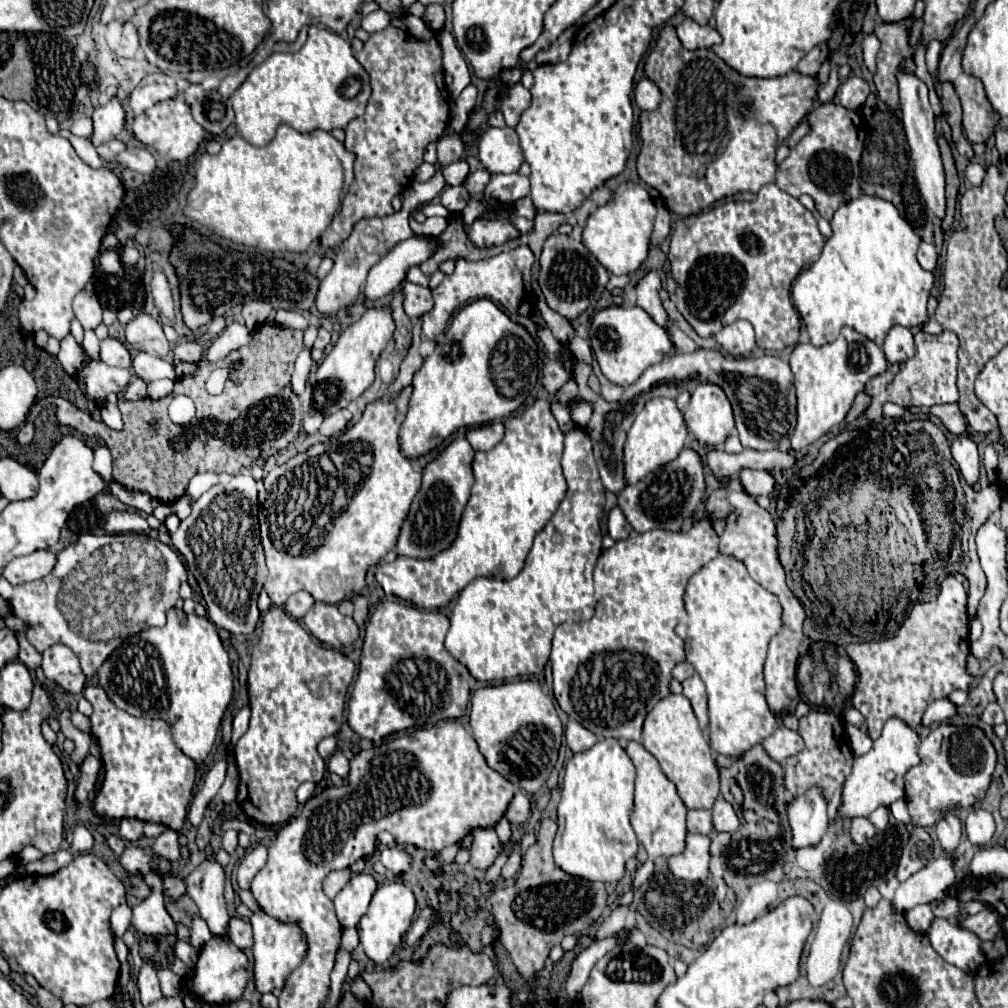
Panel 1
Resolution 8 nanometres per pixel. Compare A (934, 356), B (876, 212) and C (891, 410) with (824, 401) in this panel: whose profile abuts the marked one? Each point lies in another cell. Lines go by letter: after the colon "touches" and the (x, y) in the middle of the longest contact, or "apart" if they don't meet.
A: touches (874, 376)
B: touches (838, 335)
C: apart

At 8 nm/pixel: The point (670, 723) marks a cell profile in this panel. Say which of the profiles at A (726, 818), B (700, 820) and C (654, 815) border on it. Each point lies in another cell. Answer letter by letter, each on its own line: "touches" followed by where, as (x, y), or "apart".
A: touches (715, 801)
B: touches (699, 808)
C: touches (665, 775)

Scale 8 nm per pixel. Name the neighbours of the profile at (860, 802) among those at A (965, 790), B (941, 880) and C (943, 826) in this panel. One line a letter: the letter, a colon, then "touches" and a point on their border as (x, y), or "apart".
A: touches (912, 767)
B: apart
C: apart

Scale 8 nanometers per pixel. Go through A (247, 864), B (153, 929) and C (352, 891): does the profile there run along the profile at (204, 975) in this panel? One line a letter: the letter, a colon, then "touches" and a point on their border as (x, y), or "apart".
A: apart
B: apart
C: apart

